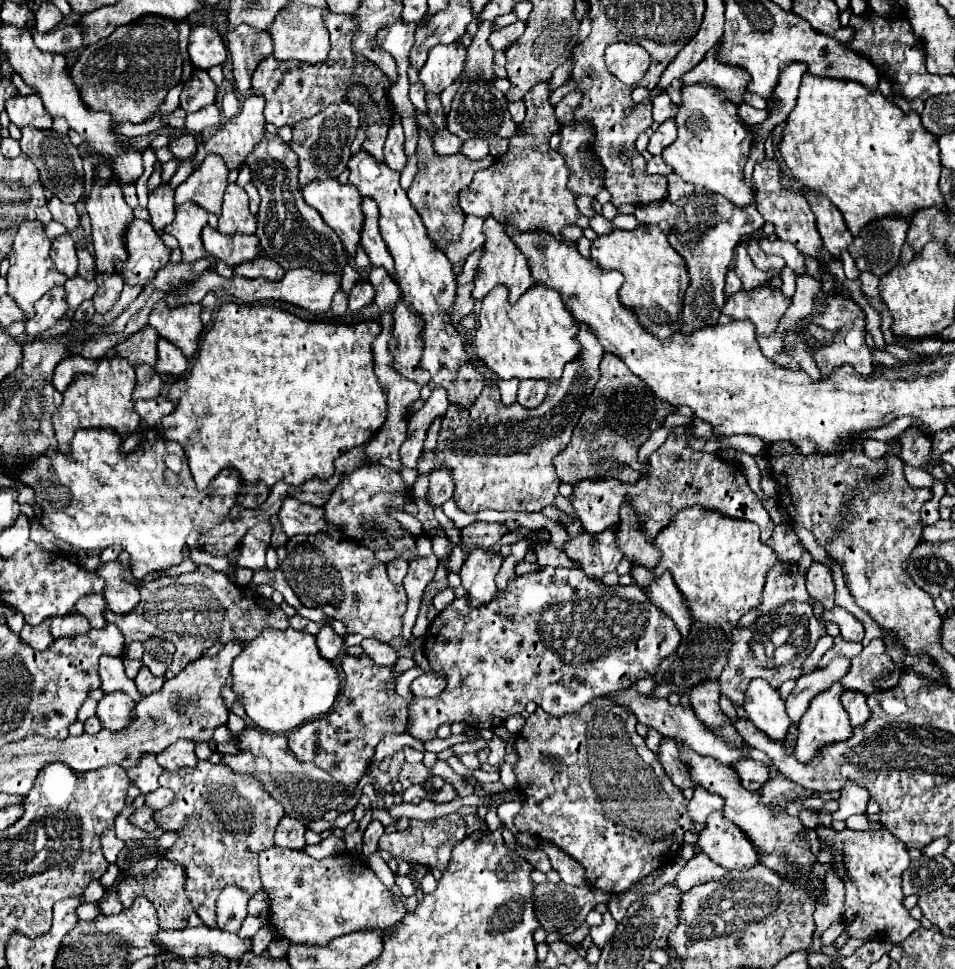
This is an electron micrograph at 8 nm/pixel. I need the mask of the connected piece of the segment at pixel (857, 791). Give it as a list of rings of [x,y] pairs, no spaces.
[[[847,780],[841,788],[839,810],[833,814],[833,820],[847,820],[851,814],[865,814],[869,802],[869,790],[853,780]]]

